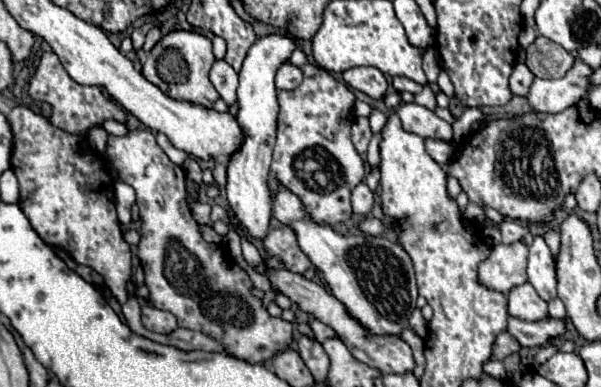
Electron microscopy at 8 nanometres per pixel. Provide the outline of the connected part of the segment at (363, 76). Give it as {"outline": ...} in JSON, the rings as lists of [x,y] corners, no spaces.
{"outline":[[[370,66],[350,68],[342,76],[348,82],[348,86],[368,94],[374,100],[382,100],[386,96],[388,80],[386,80],[386,76],[378,68],[370,68]]]}

